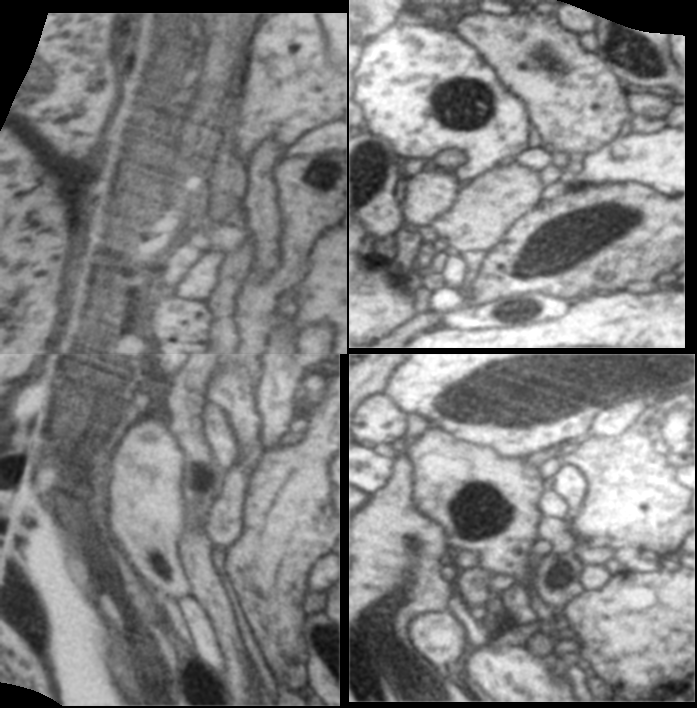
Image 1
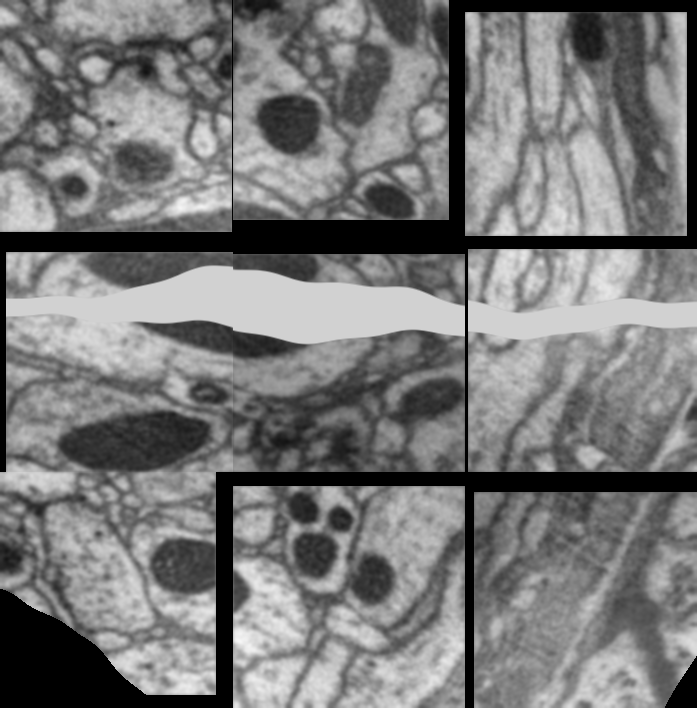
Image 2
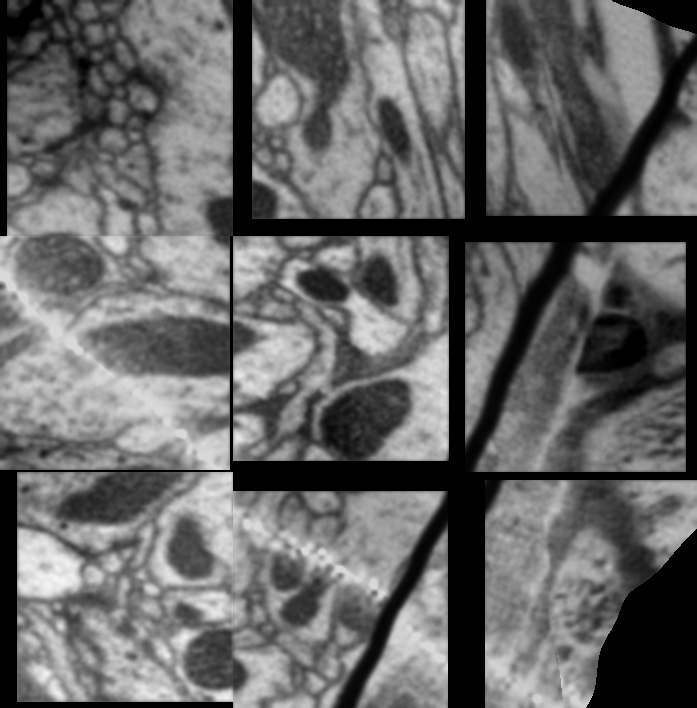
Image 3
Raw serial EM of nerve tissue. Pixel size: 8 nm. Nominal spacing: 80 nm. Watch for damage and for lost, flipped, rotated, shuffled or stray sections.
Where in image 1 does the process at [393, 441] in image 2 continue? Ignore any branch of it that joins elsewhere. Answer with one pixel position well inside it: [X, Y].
[315, 345]

